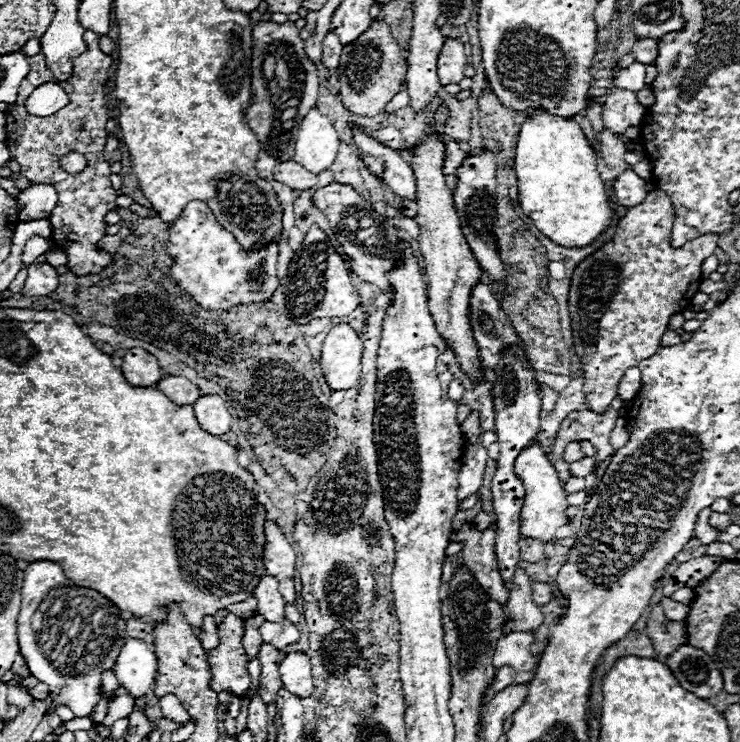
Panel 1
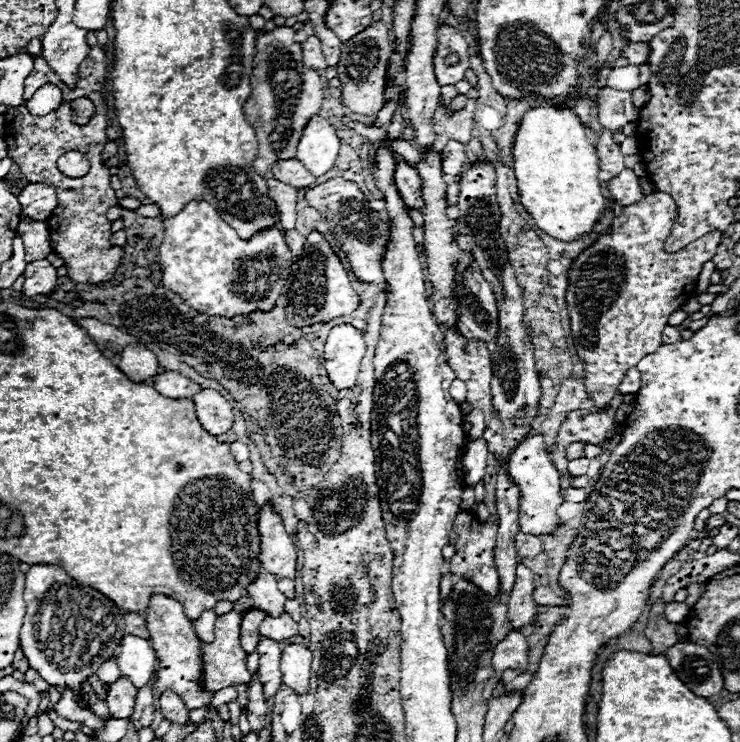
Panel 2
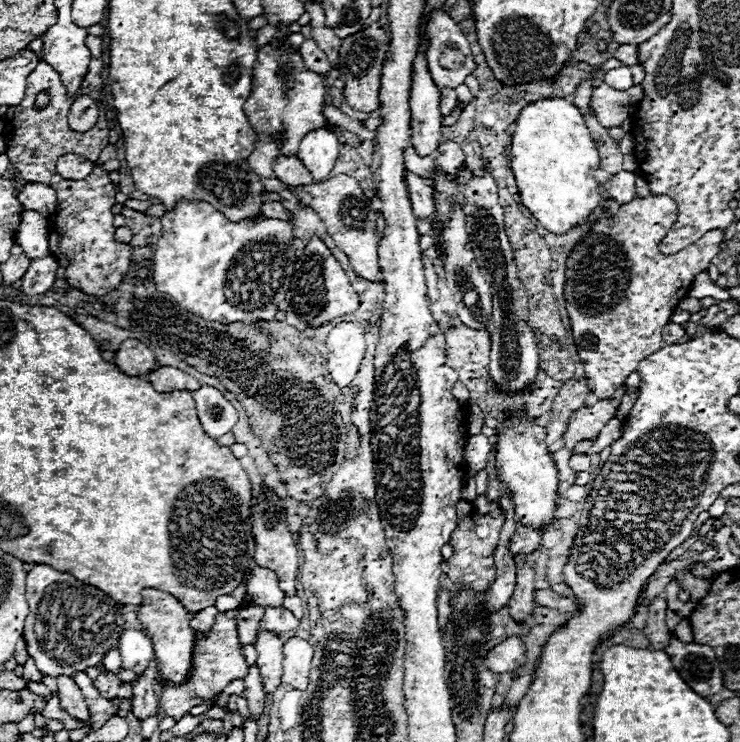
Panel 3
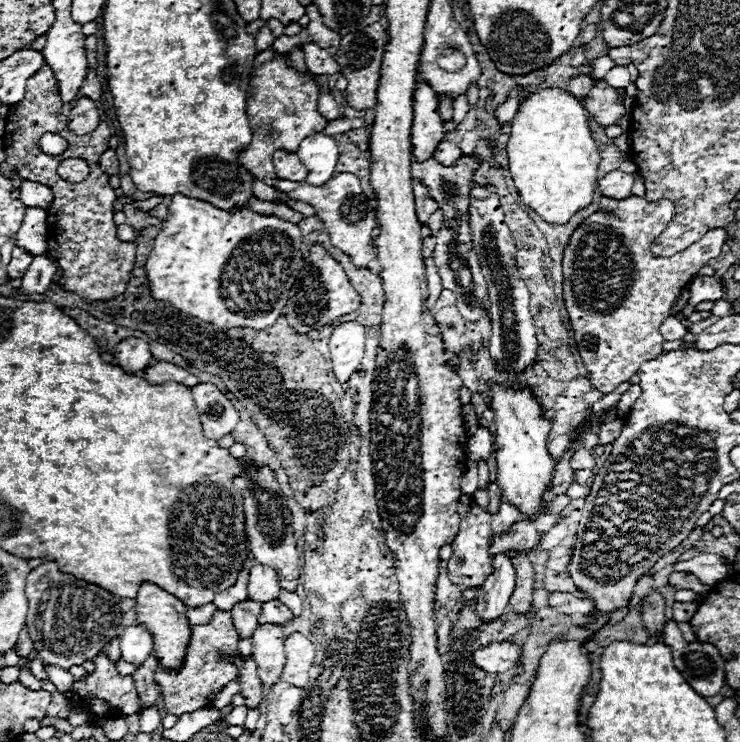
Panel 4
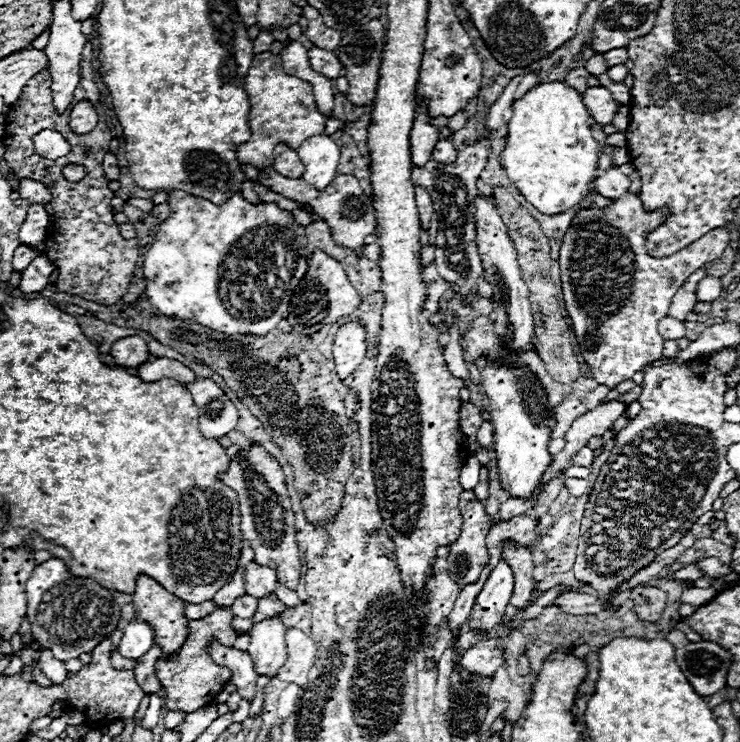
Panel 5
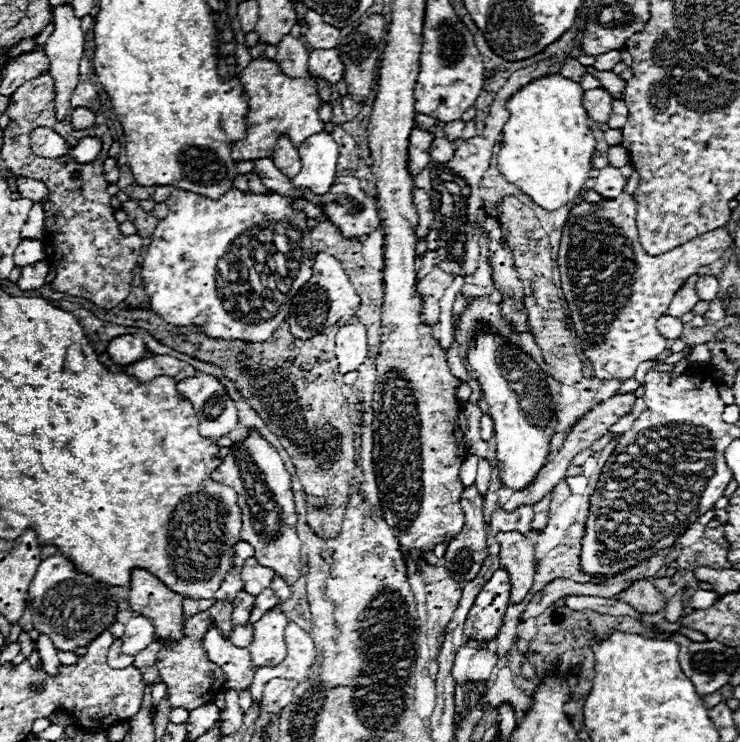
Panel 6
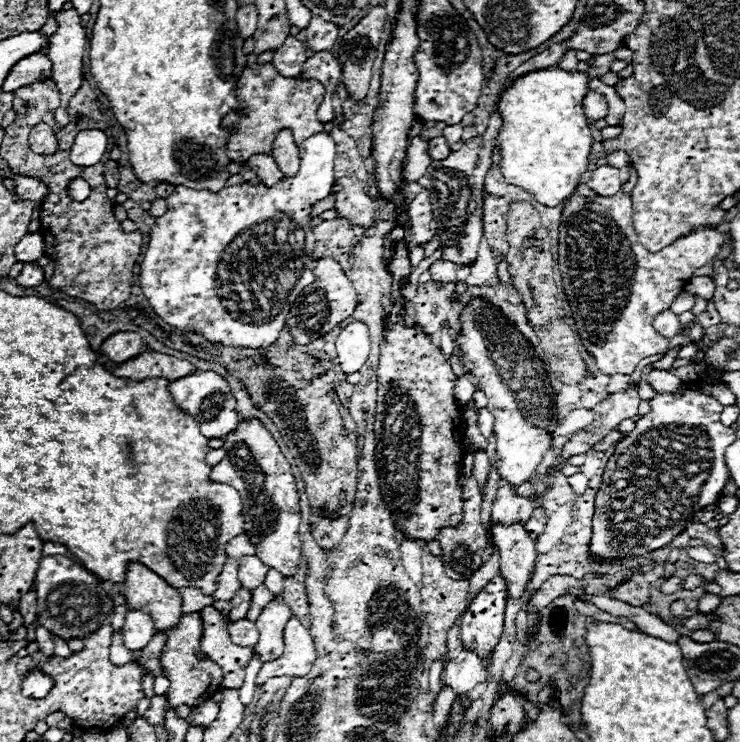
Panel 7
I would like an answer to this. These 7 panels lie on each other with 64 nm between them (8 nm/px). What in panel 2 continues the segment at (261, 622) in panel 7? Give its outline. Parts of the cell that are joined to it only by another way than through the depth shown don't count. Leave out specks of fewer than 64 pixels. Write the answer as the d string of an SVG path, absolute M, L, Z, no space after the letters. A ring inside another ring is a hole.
M262 638L256 646L256 652L260 654L260 666L258 666L258 680L264 686L264 696L272 698L276 690L282 684L282 672L280 672L280 656L282 656L282 642Z

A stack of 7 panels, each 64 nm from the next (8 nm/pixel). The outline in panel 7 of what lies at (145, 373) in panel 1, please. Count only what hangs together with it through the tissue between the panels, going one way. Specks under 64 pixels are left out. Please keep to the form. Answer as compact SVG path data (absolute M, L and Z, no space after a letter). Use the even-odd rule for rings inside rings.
M138 332L112 334L100 346L100 352L106 354L116 364L122 364L124 360L130 360L132 356L138 356L142 350L144 350L144 342L142 342L142 336Z

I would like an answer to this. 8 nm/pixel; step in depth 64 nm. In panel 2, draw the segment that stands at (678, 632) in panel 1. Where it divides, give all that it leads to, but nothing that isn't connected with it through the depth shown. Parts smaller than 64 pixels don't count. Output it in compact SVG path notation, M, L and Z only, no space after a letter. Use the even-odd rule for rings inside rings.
M662 600L652 604L644 634L650 640L654 654L664 654L670 646L680 642L680 638L676 636L676 626L664 618L664 602Z

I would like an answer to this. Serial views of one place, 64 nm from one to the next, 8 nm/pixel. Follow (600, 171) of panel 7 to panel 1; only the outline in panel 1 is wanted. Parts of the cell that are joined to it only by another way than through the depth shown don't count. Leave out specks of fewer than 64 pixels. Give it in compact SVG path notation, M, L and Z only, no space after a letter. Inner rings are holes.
M624 170L614 182L612 182L612 190L614 190L614 198L620 206L636 206L642 204L646 198L646 182L644 178L640 178L634 170Z

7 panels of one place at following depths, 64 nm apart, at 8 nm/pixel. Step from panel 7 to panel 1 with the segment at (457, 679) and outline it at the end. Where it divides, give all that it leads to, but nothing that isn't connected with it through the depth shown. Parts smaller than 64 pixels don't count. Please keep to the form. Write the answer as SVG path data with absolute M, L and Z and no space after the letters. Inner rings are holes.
M510 632L502 636L502 640L496 644L494 652L494 668L510 666L516 668L516 672L528 672L534 670L538 664L538 658L530 654L532 646L532 634L528 632Z

